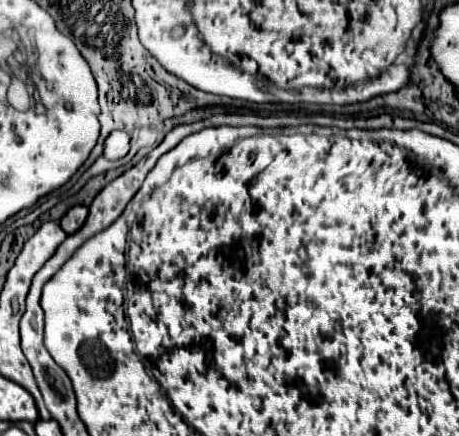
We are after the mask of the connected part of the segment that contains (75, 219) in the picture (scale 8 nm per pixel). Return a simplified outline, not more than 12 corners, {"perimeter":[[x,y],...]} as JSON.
{"perimeter":[[72,206],[60,220],[66,234],[82,228],[86,206]]}

